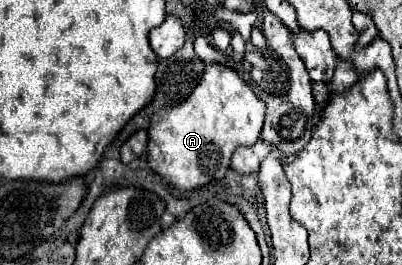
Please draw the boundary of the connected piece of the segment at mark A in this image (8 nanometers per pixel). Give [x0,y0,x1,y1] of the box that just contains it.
[147,64,265,190]

